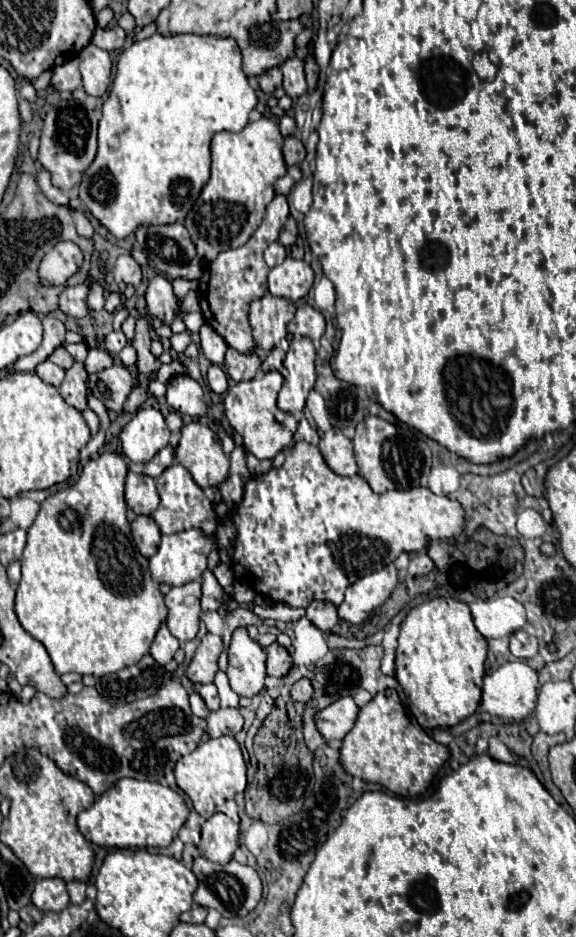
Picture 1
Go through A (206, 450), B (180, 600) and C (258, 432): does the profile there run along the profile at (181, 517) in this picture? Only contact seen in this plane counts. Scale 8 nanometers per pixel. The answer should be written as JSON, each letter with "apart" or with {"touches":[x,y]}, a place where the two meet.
{"A":{"touches":[190,474]},"B":"apart","C":"apart"}

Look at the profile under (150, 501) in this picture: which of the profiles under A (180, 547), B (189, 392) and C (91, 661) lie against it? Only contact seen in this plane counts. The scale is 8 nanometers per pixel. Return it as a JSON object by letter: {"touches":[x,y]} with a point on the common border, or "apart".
{"A":"apart","B":"apart","C":{"touches":[124,488]}}

